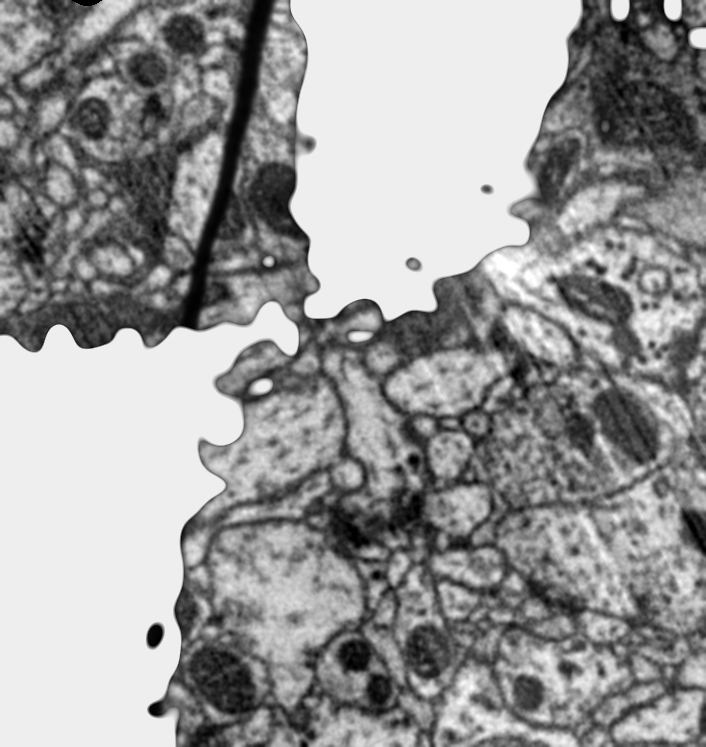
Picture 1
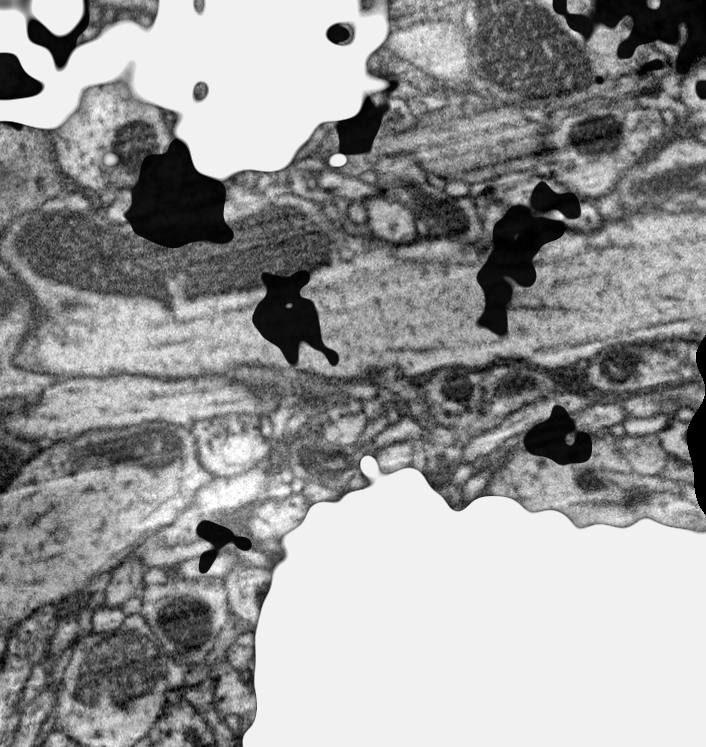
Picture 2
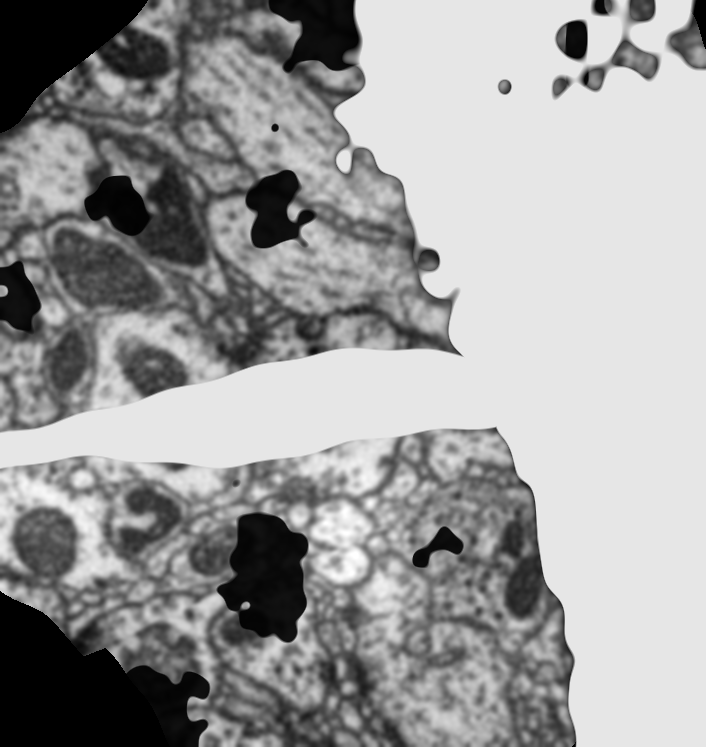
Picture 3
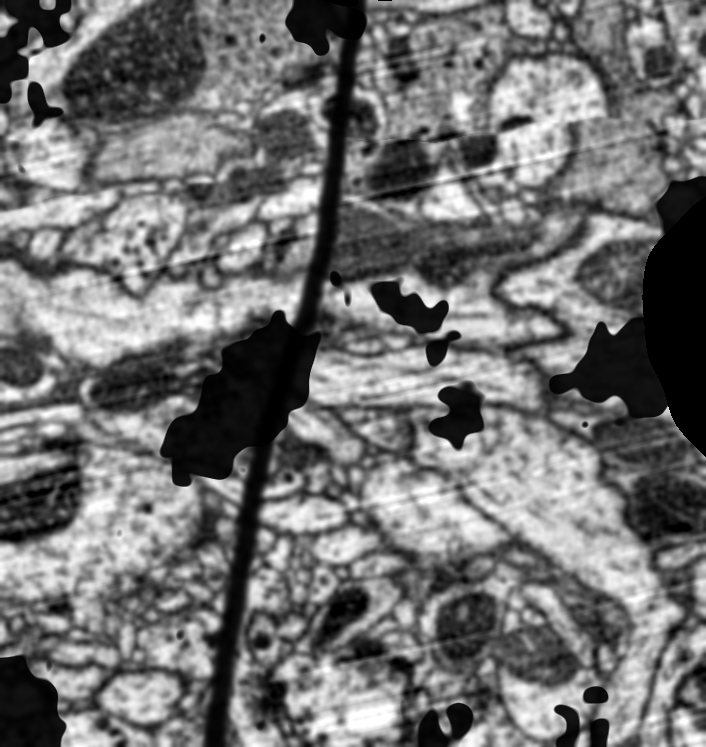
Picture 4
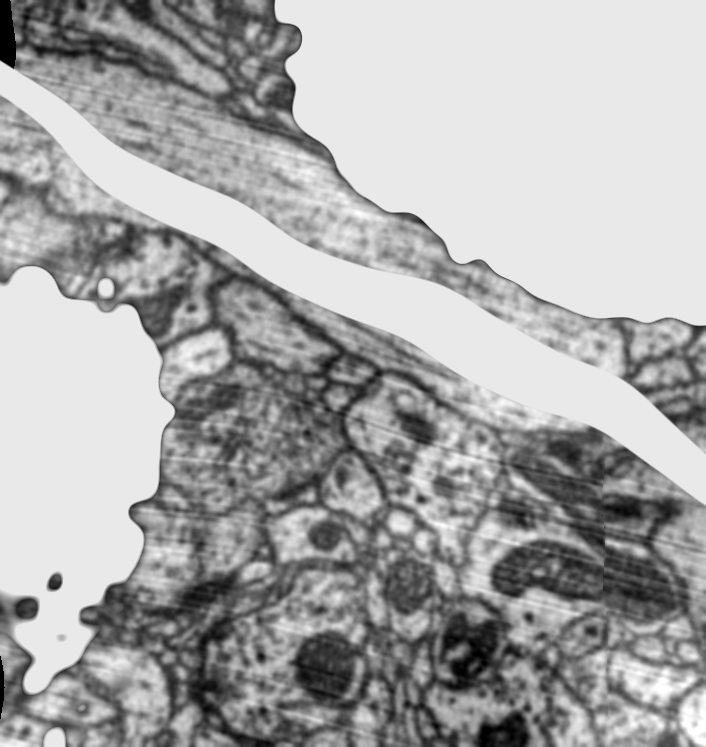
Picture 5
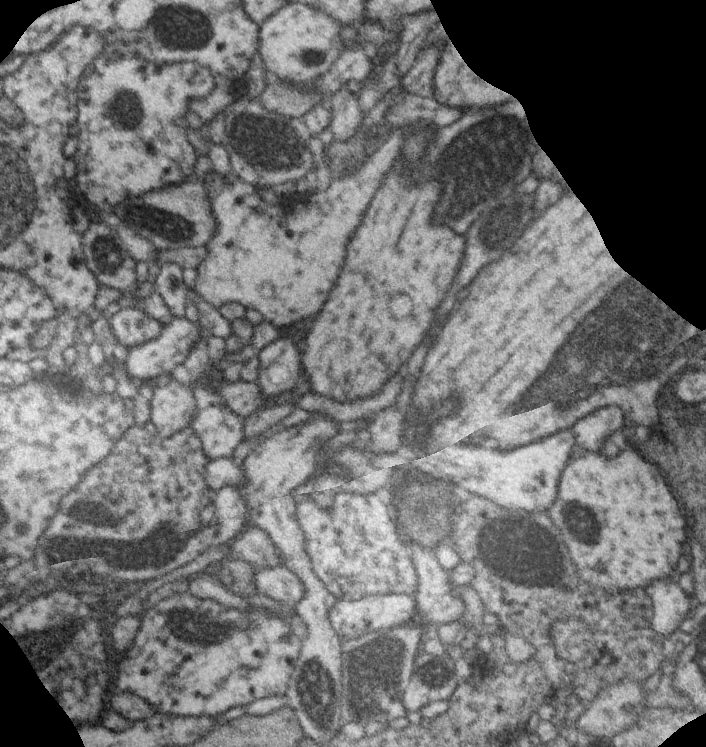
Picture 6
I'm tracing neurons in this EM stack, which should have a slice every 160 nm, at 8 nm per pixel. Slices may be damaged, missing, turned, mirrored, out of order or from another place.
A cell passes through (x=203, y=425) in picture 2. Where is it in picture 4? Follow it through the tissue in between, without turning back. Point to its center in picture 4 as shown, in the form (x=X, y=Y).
(x=388, y=429)

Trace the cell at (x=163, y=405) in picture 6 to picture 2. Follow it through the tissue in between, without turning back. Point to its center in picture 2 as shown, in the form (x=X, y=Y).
(x=390, y=464)

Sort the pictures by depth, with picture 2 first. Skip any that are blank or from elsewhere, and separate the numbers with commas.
2, 4, 6, 1, 3, 5

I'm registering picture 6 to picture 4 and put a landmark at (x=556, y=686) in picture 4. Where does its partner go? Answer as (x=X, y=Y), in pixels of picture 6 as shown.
(x=313, y=57)

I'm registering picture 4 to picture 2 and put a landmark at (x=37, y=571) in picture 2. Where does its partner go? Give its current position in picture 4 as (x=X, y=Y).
(x=609, y=551)

